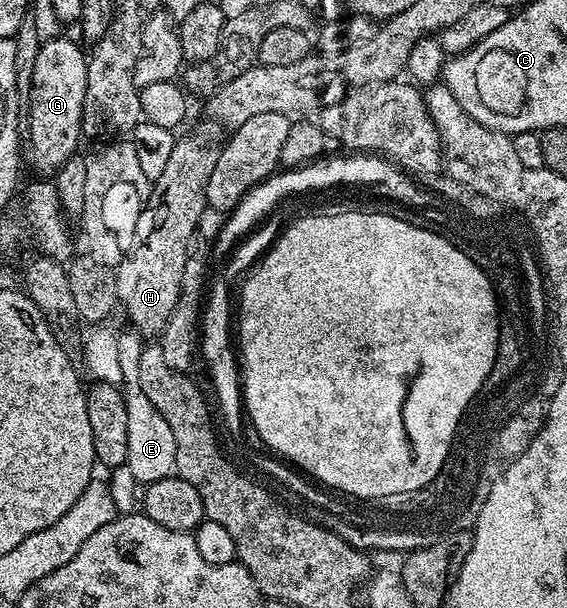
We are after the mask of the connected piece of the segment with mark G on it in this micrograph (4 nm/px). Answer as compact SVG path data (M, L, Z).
M50 40L41 45L36 56L36 68L32 73L31 106L28 108L28 118L25 127L30 127L30 156L39 168L39 173L54 174L70 157L79 151L78 140L82 134L82 103L86 89L86 61L85 51L81 52L70 40Z

